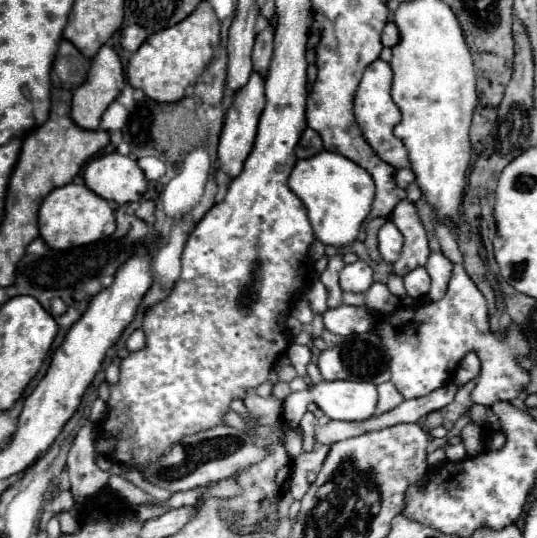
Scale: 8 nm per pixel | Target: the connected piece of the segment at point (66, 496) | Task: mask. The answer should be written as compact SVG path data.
M62 490L58 496L52 498L50 506L52 506L52 512L54 514L60 514L64 510L70 510L72 508L72 492L70 490Z

